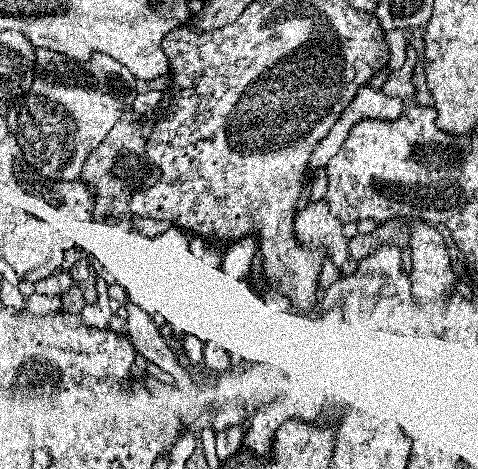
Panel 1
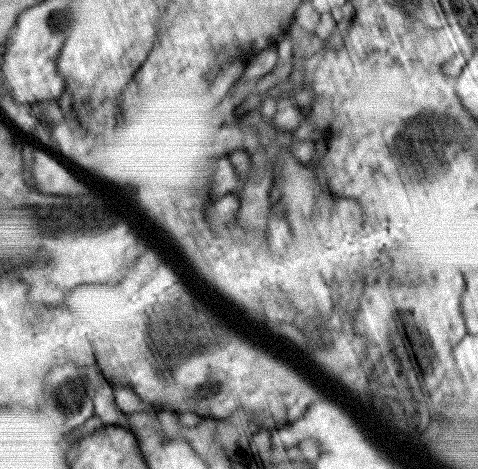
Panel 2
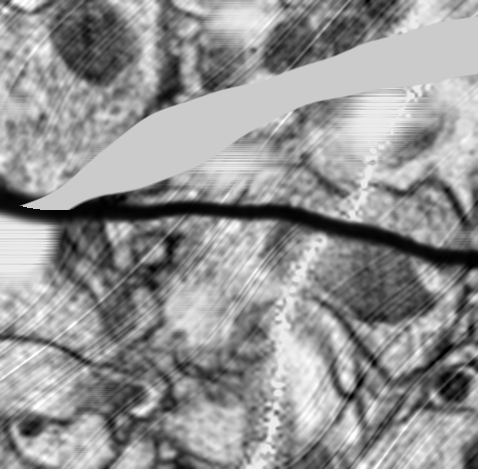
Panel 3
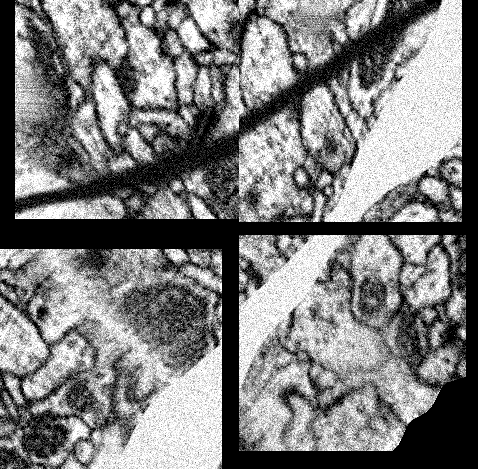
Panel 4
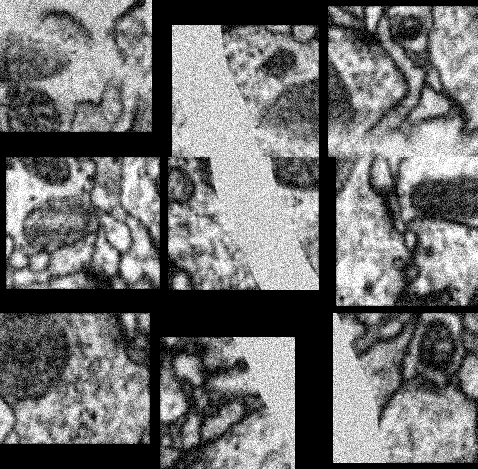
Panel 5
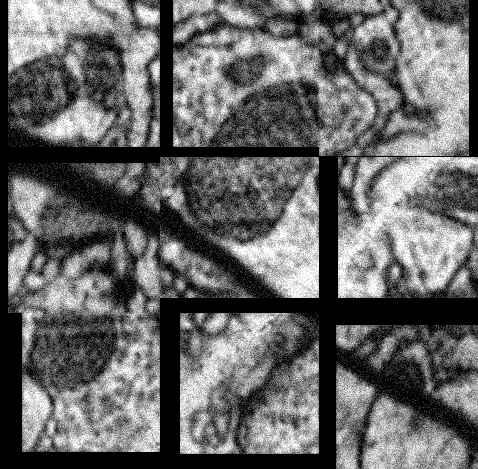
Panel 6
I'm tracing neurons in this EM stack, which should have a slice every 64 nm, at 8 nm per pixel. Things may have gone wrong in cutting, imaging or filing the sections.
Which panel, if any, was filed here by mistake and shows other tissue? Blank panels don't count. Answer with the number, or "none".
4

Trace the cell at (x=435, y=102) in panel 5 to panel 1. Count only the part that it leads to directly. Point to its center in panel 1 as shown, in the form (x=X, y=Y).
(x=399, y=84)

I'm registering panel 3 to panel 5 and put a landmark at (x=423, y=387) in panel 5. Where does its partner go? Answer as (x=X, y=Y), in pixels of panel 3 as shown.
(x=79, y=380)

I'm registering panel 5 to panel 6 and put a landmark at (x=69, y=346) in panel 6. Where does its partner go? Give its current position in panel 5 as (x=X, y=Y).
(x=25, y=356)

